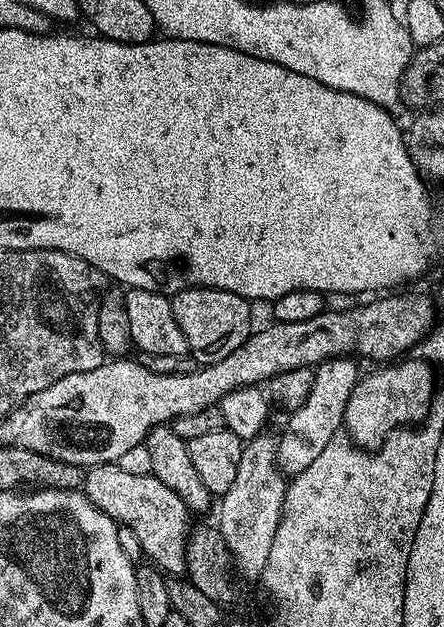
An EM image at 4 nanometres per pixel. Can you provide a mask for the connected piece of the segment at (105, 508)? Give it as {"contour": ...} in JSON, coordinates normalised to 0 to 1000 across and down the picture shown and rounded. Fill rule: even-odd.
{"contour":[[[234,737],[191,750],[191,774],[187,785],[223,817],[250,823],[266,839],[295,842],[304,855],[313,855],[318,882],[356,909],[381,919],[408,919],[417,911],[417,874],[430,844],[430,815],[426,805],[367,766],[347,756],[302,759],[295,753],[277,753],[261,737]]]}

